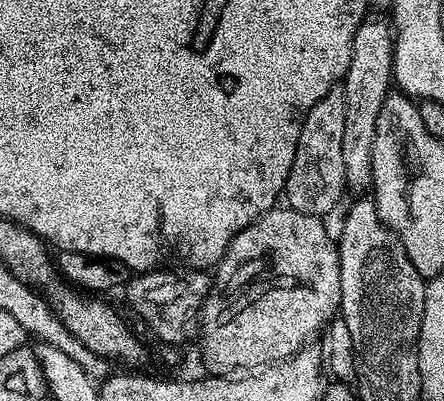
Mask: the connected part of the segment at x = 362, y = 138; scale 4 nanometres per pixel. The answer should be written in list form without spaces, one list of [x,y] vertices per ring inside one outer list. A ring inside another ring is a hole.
[[[365,19],[358,26],[358,34],[354,34],[352,43],[352,57],[350,66],[346,70],[342,87],[346,94],[346,131],[342,134],[342,162],[346,166],[346,188],[352,194],[364,194],[369,191],[372,183],[372,147],[374,146],[374,134],[376,133],[376,119],[382,110],[382,102],[386,102],[390,91],[392,78],[392,49],[394,47],[393,29],[388,29],[384,20]]]

